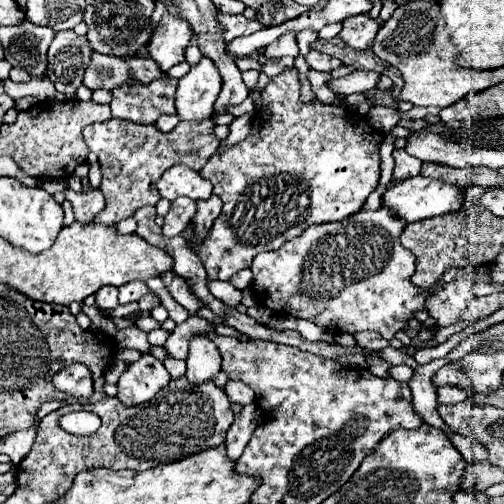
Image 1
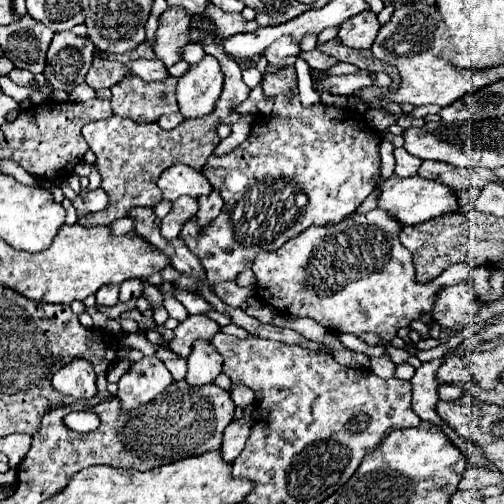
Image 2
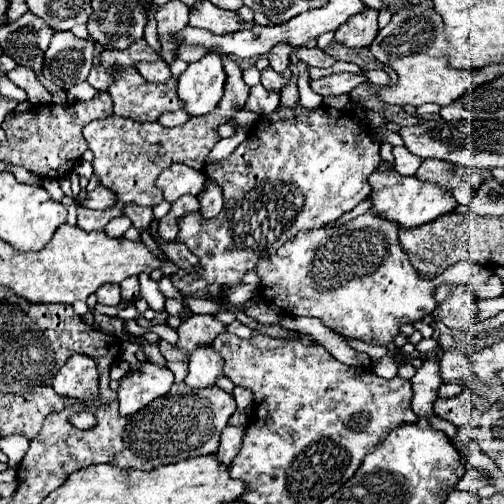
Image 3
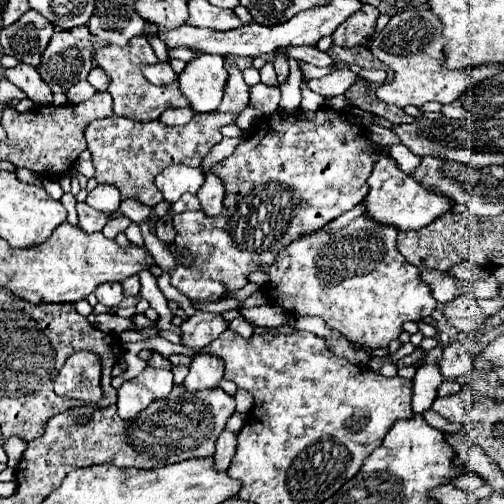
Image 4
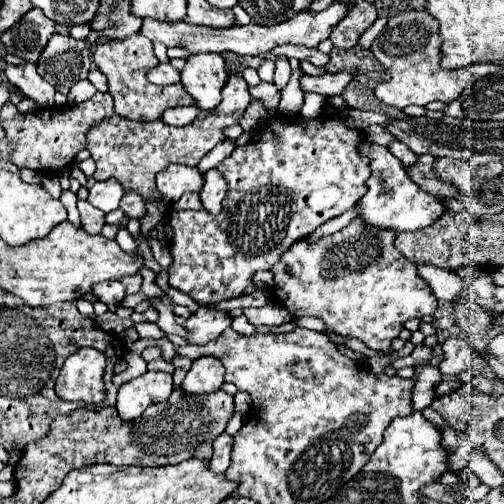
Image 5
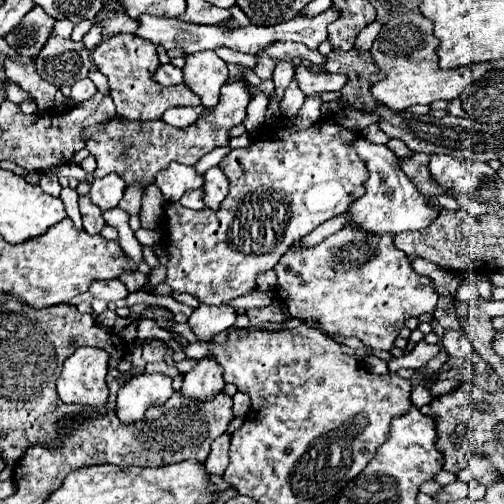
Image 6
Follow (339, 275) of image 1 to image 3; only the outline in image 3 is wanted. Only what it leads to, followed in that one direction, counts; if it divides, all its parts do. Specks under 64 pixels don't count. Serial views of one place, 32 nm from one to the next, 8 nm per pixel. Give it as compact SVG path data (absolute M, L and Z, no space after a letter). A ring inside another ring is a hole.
M372 210L342 226L300 232L284 248L278 248L274 256L258 260L254 270L260 276L258 296L276 304L288 316L320 318L324 326L342 336L386 346L398 336L402 322L418 322L436 310L434 292L442 282L480 284L490 276L484 266L460 262L446 268L444 278L436 276L434 282L426 282L402 250L398 230L396 222Z

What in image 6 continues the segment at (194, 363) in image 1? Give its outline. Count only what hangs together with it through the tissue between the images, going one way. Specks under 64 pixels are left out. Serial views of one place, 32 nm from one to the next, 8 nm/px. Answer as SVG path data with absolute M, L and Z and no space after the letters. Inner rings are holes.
M202 358L196 366L184 376L180 392L192 398L208 398L222 392L222 366L214 358Z

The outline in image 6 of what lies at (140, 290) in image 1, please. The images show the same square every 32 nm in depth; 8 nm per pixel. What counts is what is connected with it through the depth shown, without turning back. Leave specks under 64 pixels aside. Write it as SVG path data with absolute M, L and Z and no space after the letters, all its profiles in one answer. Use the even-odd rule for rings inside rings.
M126 272L122 276L124 276L124 286L128 288L128 292L138 292L146 282L146 276L142 272Z

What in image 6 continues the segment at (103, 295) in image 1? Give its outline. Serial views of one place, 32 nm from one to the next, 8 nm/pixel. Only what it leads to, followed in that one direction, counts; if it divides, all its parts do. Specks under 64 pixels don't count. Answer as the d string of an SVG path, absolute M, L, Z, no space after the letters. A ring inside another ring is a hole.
M98 280L96 284L92 284L90 294L104 302L116 302L116 300L126 298L128 290L120 280Z

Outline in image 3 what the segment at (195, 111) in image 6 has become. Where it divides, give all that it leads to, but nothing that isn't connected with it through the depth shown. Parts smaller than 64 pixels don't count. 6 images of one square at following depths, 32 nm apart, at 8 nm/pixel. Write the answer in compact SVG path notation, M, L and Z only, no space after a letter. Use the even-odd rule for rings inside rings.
M178 110L178 112L168 112L168 114L164 114L164 116L160 116L160 120L158 120L162 126L166 126L166 128L172 128L172 126L178 126L178 124L184 124L186 122L186 116L184 116L184 112L182 110Z

